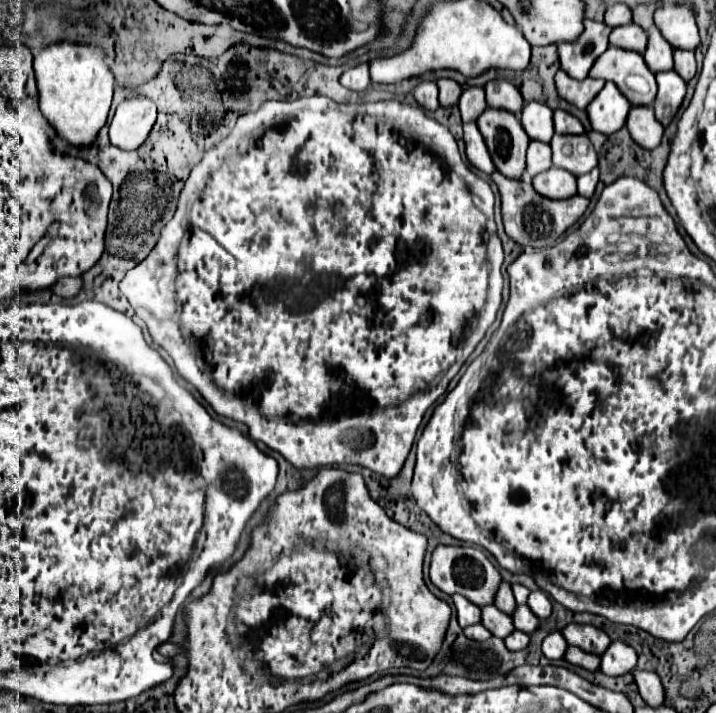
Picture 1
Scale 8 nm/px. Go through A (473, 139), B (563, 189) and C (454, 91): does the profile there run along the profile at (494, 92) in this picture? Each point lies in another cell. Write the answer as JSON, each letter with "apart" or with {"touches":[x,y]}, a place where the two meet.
{"A":"apart","B":"apart","C":"apart"}

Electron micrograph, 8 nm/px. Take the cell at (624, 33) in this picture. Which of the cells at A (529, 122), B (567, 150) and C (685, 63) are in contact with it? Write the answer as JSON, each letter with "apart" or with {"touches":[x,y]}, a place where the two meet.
{"A":"apart","B":"apart","C":"apart"}

